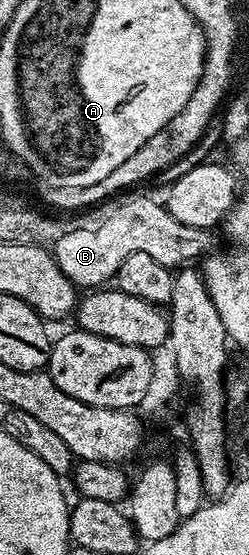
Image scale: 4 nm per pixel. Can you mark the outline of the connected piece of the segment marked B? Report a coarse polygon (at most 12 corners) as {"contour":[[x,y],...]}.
{"contour":[[126,194],[60,233],[53,260],[97,289],[131,253],[181,269],[218,246],[164,202]]}

